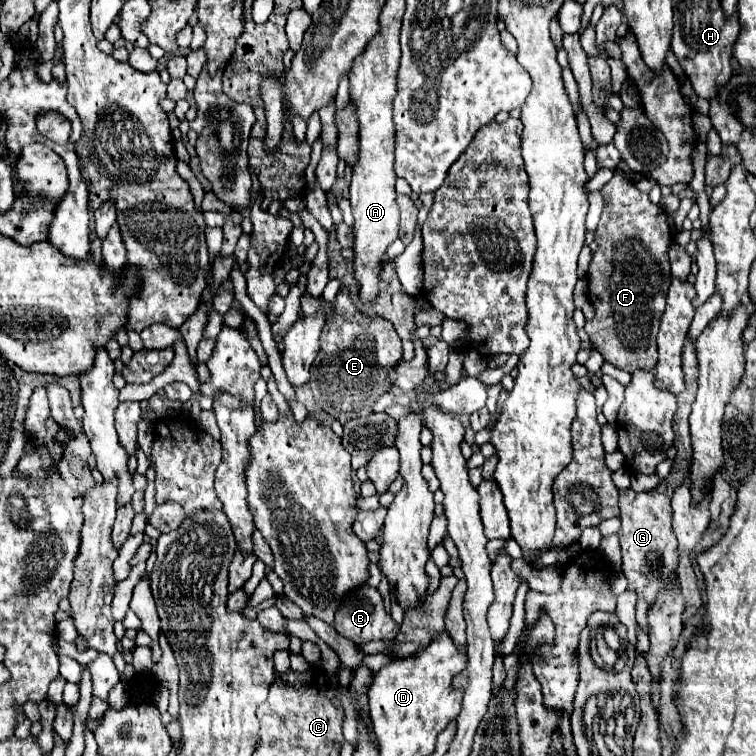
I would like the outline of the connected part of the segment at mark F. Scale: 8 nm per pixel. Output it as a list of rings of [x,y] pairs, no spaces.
[[[615,171],[611,181],[601,189],[603,193],[603,213],[595,231],[597,251],[593,253],[587,283],[589,283],[589,301],[595,307],[595,317],[585,323],[585,331],[591,343],[599,349],[599,353],[617,369],[635,371],[635,369],[655,369],[657,365],[657,329],[659,317],[663,315],[663,305],[667,297],[667,285],[671,285],[671,267],[669,267],[669,245],[673,239],[673,231],[667,223],[667,213],[649,201],[645,193],[641,193],[631,179],[627,179],[621,171]]]

